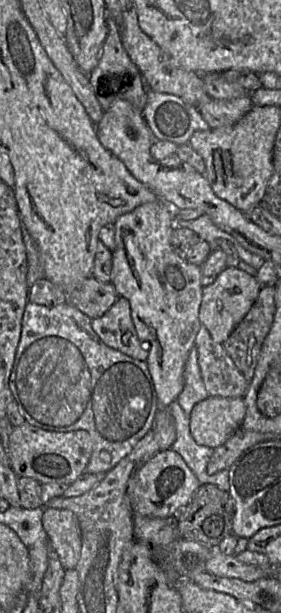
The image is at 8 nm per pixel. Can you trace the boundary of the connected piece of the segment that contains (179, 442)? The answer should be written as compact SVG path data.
M176 401L169 405L168 411L174 419L176 428L176 440L170 449L184 459L201 484L215 485L219 490L228 493L228 470L217 472L214 475L208 473L207 465L214 449L195 442L190 433L189 414L186 414Z

